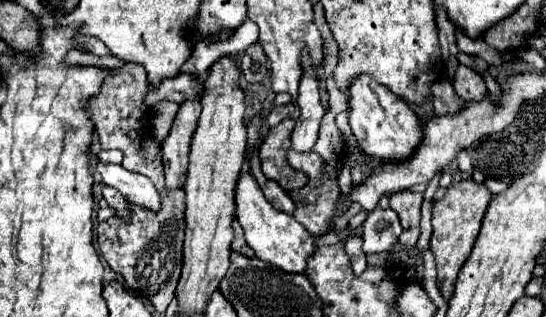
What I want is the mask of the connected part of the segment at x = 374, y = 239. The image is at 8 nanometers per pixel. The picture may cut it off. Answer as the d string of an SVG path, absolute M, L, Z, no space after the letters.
M377 208L375 212L369 212L363 222L363 252L365 254L379 254L389 252L393 244L399 240L399 234L403 232L399 218L395 212Z

